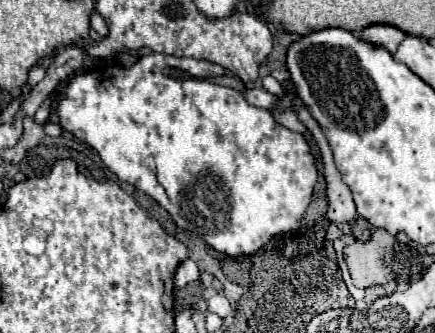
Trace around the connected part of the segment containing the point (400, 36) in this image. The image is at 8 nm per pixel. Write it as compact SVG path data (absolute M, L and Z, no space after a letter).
M378 23L378 25L366 27L366 29L360 33L360 37L366 39L366 41L372 41L372 43L376 43L376 45L384 45L390 53L396 53L400 41L404 41L404 37L408 37L408 33L402 31L402 29L398 29L398 27Z

